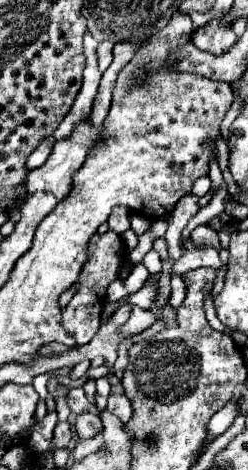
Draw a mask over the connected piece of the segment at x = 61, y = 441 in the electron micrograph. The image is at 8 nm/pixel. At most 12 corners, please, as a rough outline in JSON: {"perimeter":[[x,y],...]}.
{"perimeter":[[59,421],[53,447],[67,447],[73,441],[71,423]]}

